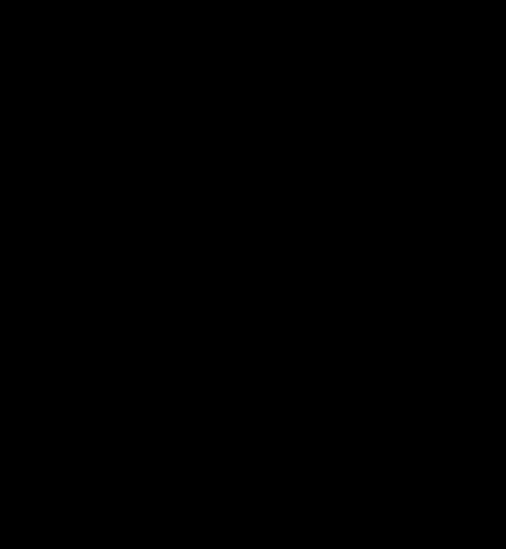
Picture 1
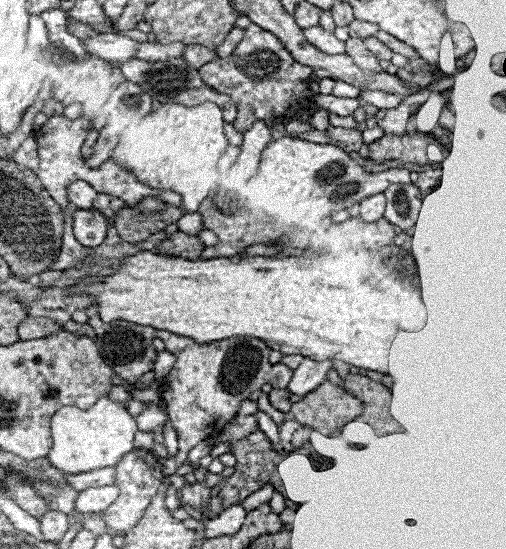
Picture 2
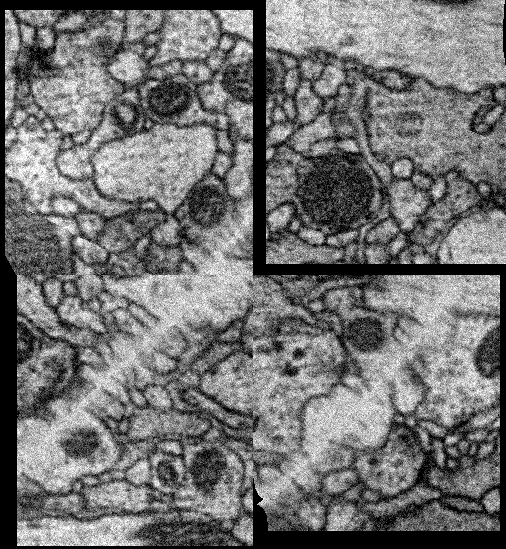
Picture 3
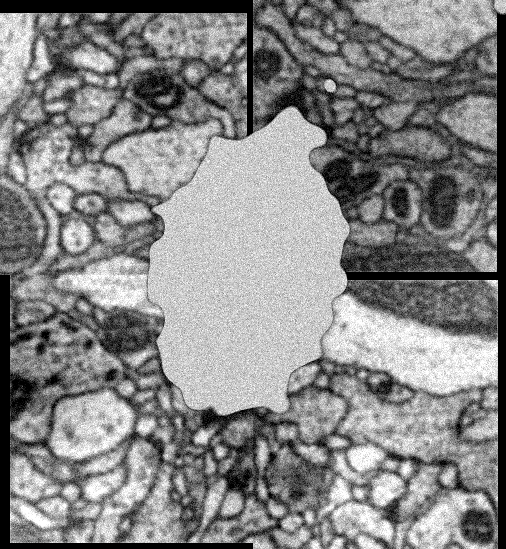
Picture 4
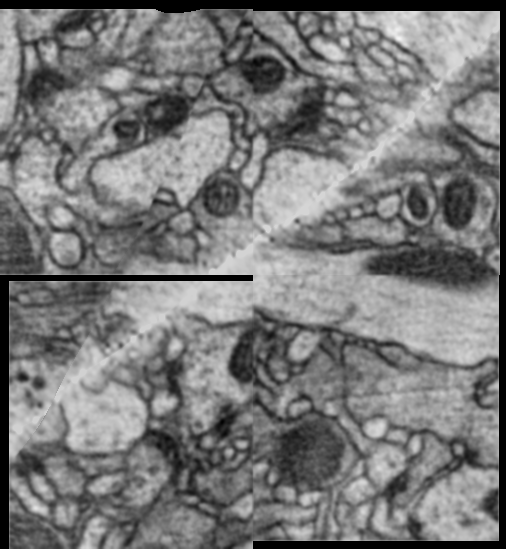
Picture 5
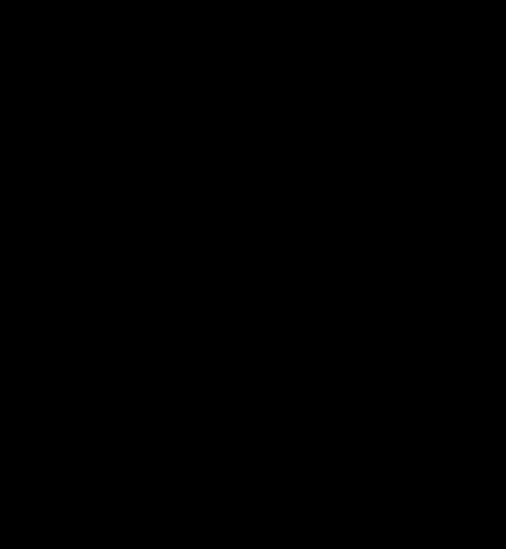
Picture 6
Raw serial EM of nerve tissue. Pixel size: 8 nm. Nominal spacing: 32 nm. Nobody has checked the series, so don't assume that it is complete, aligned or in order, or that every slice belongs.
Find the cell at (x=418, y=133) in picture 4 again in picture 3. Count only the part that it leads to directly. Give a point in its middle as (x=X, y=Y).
(x=146, y=423)

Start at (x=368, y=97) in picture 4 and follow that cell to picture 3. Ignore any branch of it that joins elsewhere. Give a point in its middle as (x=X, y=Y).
(x=161, y=363)

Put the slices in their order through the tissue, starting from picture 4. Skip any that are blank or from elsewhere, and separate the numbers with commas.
4, 2, 5, 3

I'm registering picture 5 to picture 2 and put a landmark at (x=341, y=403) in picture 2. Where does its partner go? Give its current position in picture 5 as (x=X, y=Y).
(x=338, y=373)

